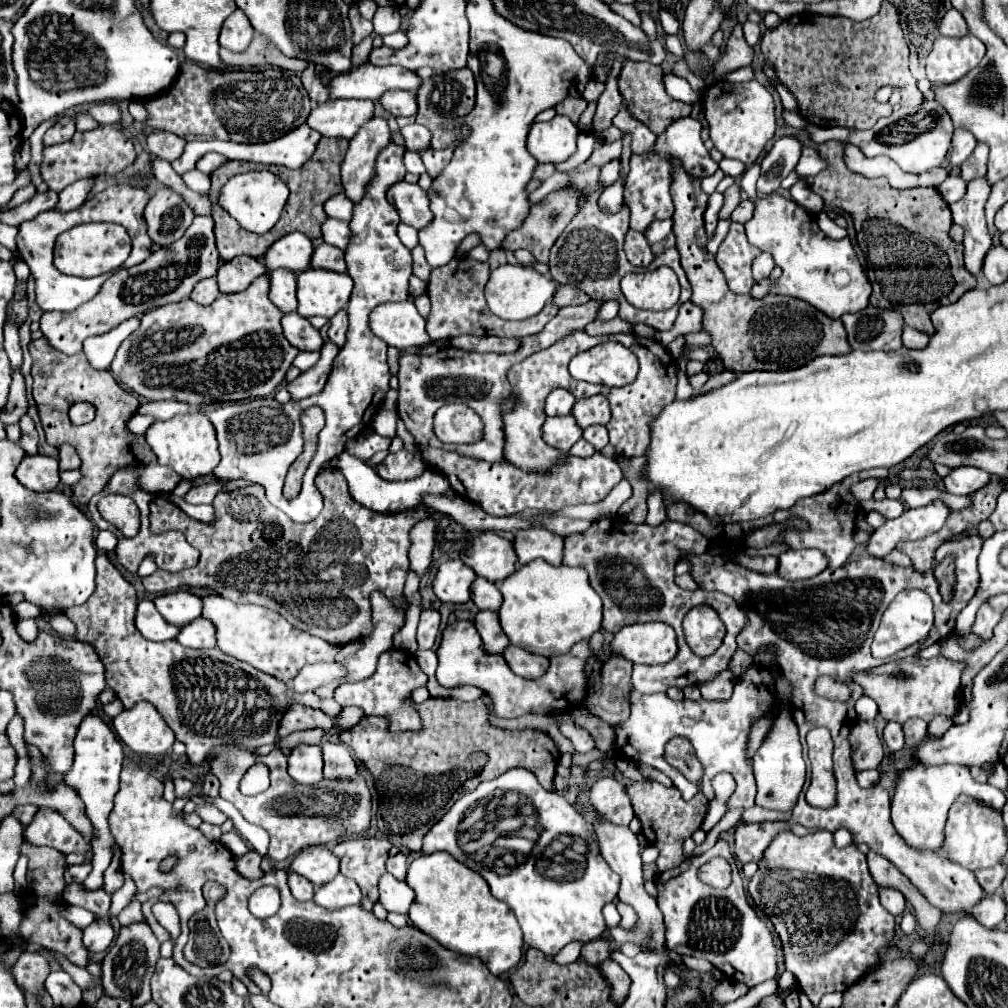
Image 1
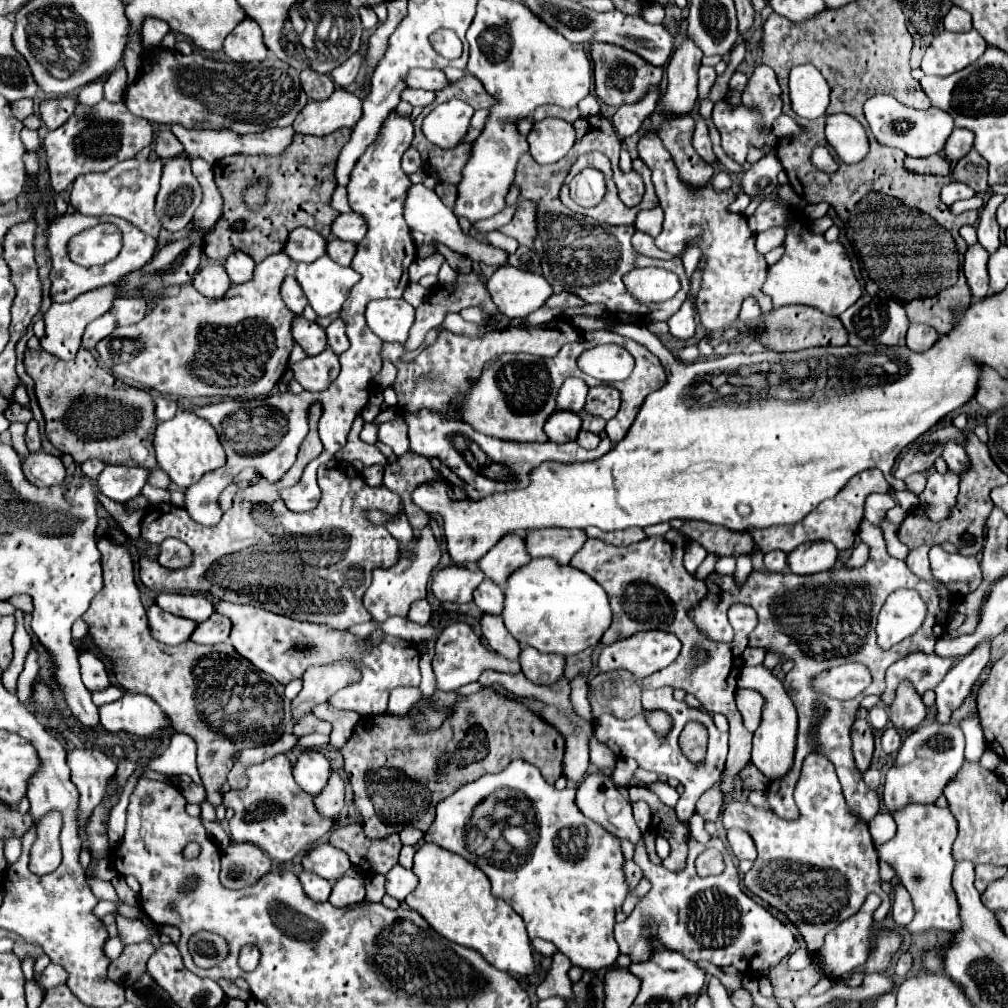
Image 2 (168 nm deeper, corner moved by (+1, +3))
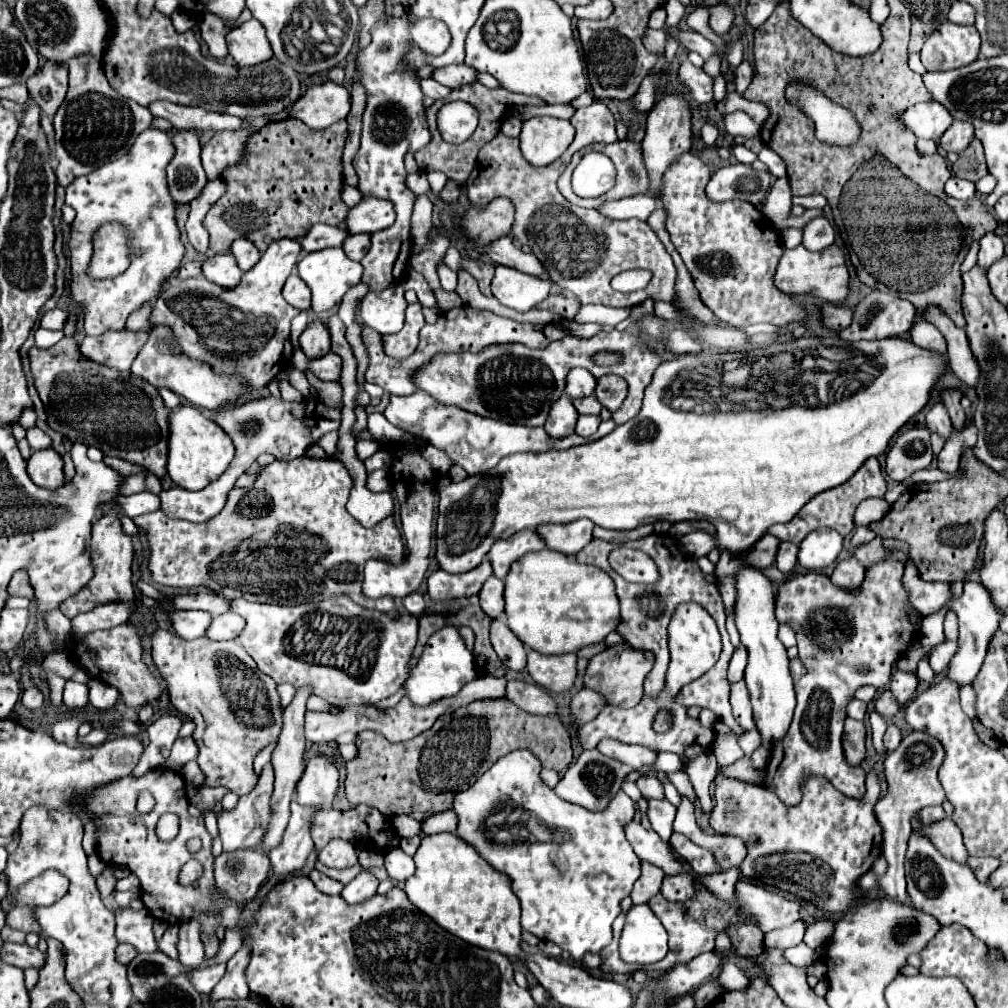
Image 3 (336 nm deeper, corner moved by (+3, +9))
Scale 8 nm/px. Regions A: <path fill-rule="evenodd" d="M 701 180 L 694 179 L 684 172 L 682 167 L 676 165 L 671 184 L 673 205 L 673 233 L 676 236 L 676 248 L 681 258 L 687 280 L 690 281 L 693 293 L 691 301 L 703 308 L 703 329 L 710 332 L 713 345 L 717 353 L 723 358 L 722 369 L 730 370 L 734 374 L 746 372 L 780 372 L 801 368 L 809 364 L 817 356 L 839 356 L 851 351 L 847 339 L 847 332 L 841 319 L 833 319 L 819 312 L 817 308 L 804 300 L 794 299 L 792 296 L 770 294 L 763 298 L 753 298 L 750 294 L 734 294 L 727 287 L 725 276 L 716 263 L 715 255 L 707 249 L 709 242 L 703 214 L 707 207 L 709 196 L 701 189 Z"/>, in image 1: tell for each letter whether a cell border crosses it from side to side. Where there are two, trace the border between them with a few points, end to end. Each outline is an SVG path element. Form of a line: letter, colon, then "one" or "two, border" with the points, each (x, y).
A: one

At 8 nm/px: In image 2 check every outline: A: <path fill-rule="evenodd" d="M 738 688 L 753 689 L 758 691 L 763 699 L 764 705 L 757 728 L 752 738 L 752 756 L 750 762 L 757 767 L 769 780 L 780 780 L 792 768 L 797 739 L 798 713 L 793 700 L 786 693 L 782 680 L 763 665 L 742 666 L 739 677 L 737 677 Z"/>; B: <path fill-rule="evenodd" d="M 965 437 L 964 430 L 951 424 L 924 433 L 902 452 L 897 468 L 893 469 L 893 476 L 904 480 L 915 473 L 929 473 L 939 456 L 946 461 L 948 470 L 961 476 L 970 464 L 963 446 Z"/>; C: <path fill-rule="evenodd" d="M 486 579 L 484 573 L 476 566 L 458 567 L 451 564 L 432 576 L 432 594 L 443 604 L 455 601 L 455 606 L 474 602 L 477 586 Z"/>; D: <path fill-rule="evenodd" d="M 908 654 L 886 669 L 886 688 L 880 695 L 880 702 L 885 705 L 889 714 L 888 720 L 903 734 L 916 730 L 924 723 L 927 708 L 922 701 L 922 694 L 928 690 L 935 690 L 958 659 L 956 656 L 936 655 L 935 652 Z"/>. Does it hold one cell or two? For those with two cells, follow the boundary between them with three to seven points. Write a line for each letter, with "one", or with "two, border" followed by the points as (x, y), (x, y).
A: one
B: two, border (962, 445), (950, 439), (943, 446), (942, 455)
C: one
D: two, border (921, 694), (904, 679), (896, 687), (892, 702), (886, 707)

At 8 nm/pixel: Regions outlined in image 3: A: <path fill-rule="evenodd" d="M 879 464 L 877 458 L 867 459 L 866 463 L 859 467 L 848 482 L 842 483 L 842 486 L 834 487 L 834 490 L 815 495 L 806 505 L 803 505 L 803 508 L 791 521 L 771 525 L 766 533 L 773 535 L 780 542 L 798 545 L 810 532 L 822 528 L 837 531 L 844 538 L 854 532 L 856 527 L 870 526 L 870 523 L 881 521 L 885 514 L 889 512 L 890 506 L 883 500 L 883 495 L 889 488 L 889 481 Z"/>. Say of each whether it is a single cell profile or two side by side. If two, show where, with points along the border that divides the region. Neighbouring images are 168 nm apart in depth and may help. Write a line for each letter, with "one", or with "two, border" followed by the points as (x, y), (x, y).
A: two, border (882, 498), (866, 498), (856, 507), (853, 513), (853, 523), (856, 526)

